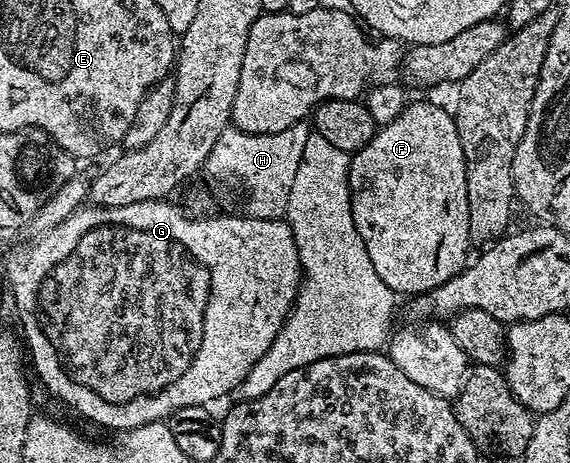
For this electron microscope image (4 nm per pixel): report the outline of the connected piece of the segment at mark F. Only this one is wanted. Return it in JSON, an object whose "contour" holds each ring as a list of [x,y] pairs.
{"contour":[[[410,102],[407,103],[406,108],[400,114],[400,118],[392,118],[392,122],[381,125],[371,141],[351,155],[350,209],[352,210],[356,230],[368,246],[368,258],[372,258],[372,266],[376,266],[376,274],[380,274],[384,286],[388,286],[396,294],[402,294],[402,292],[414,292],[413,294],[431,292],[436,286],[444,286],[444,282],[448,282],[453,276],[460,274],[468,263],[472,245],[470,242],[470,219],[468,218],[466,163],[464,162],[464,150],[460,146],[460,134],[456,130],[453,115],[447,109],[445,112],[438,104],[414,104],[414,102]]]}

